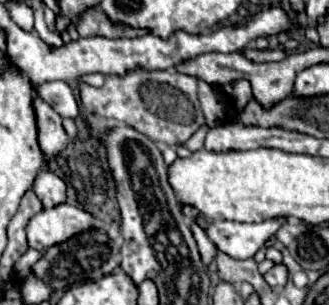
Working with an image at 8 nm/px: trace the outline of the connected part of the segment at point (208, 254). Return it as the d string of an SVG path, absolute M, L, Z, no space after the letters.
M193 224L191 230L193 230L193 236L195 236L195 240L197 240L197 246L199 246L199 254L201 254L203 264L209 264L209 262L215 258L217 248L213 246L213 242L207 238L207 234L205 234L197 224Z

